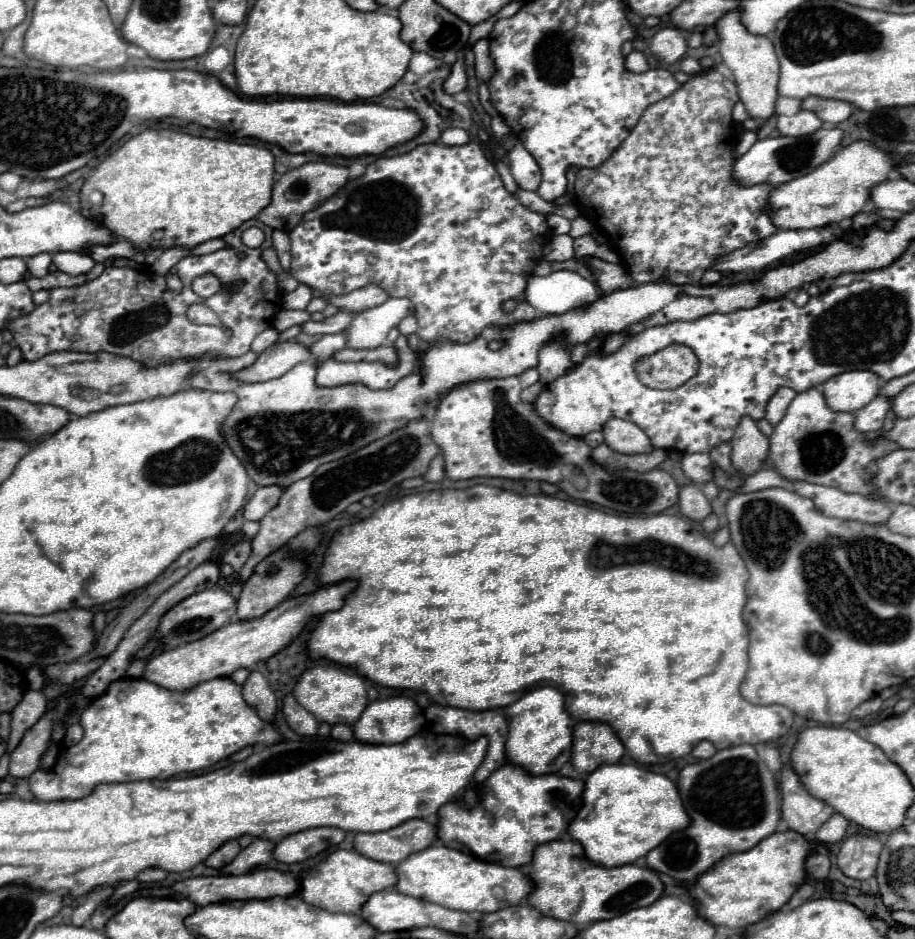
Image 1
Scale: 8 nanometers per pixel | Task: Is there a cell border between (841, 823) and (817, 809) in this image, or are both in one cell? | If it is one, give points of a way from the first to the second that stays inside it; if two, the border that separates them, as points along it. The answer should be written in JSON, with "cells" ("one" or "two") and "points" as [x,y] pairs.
{"cells":"two","points":[[811,838],[811,836],[814,835],[814,833],[825,822],[827,822],[827,820],[831,818],[831,816],[834,813]]}

